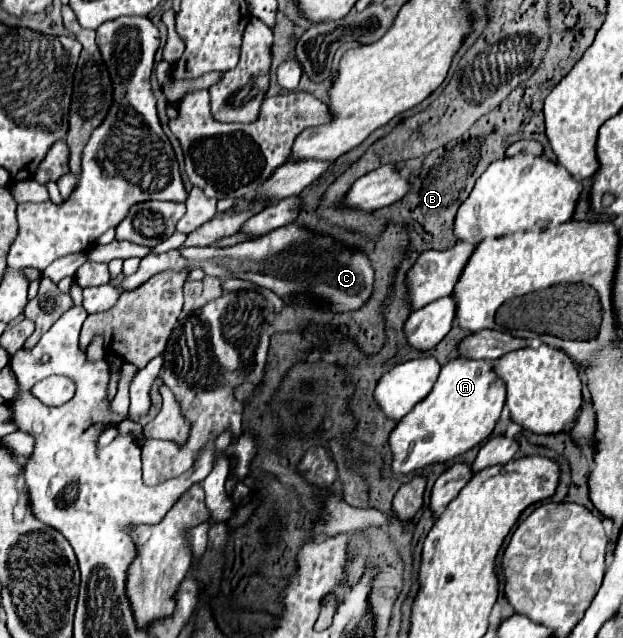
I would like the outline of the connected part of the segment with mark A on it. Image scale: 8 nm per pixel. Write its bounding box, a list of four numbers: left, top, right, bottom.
[389,356,505,474]

